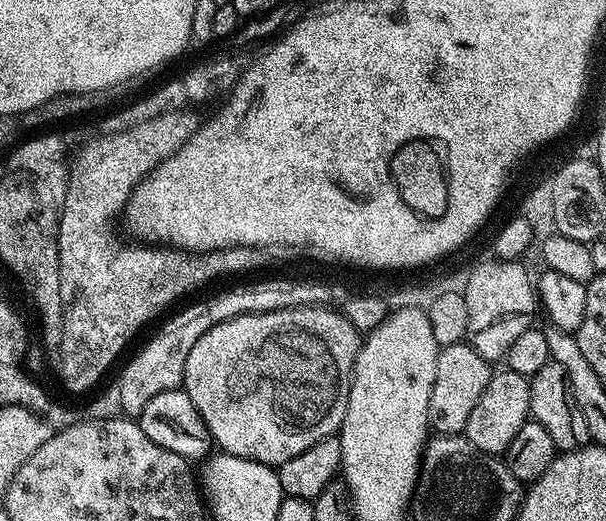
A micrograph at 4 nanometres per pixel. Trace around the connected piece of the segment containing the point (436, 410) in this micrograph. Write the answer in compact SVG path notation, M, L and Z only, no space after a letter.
M464 341L441 347L437 357L437 377L433 377L433 393L429 393L427 422L430 430L441 435L463 435L465 425L469 425L473 408L477 405L481 393L485 393L485 385L489 385L492 374L492 364L485 357L481 357L481 353L477 353L477 349L473 349L470 343Z

